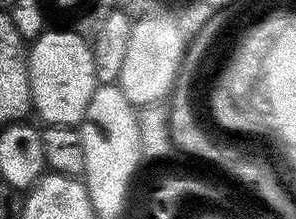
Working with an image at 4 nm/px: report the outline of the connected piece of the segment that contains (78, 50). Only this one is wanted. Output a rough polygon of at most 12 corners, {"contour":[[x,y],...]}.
{"contour":[[63,28],[30,41],[34,115],[82,125],[97,81],[88,41]]}

